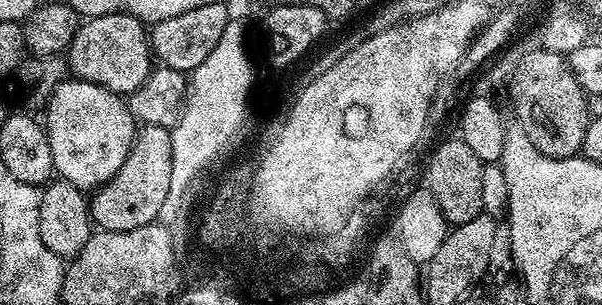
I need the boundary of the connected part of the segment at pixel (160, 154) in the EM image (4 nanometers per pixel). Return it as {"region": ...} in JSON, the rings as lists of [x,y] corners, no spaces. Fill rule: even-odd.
{"region":[[[143,126],[134,136],[134,143],[130,147],[124,165],[114,174],[113,179],[105,184],[93,196],[90,218],[95,228],[103,231],[127,231],[140,229],[144,225],[158,219],[160,209],[164,205],[164,197],[168,197],[168,185],[172,185],[172,137],[165,127]]]}

